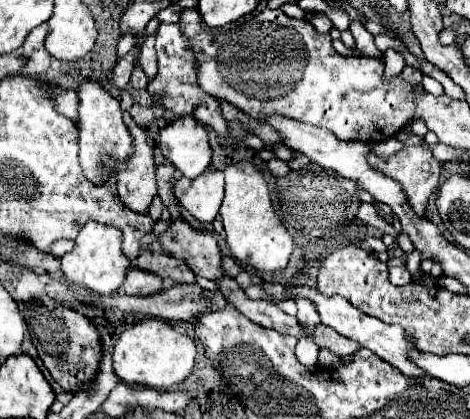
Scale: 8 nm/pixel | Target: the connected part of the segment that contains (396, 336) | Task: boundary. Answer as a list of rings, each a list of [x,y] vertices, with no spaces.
[[[265,282],[263,288],[265,288],[269,294],[273,294],[277,300],[285,300],[285,292],[287,292],[287,290],[293,292],[293,298],[297,298],[297,296],[307,296],[309,300],[315,302],[317,312],[319,312],[323,324],[335,328],[339,334],[343,334],[343,336],[347,336],[347,338],[351,338],[351,340],[357,340],[363,348],[369,348],[369,350],[375,352],[381,360],[389,362],[393,368],[397,368],[403,376],[415,378],[415,380],[421,380],[421,378],[427,376],[425,370],[421,370],[419,366],[413,366],[413,362],[409,362],[409,350],[415,348],[415,346],[413,346],[413,338],[407,336],[405,330],[401,330],[401,326],[397,326],[397,324],[395,324],[395,326],[383,324],[381,320],[377,320],[377,318],[373,318],[373,316],[365,316],[361,310],[357,310],[355,306],[351,306],[345,298],[341,298],[341,296],[331,296],[331,298],[327,298],[327,296],[323,296],[321,292],[317,292],[315,288],[309,288],[309,286],[289,288],[289,286],[283,286],[283,284],[267,284],[267,282]]]

